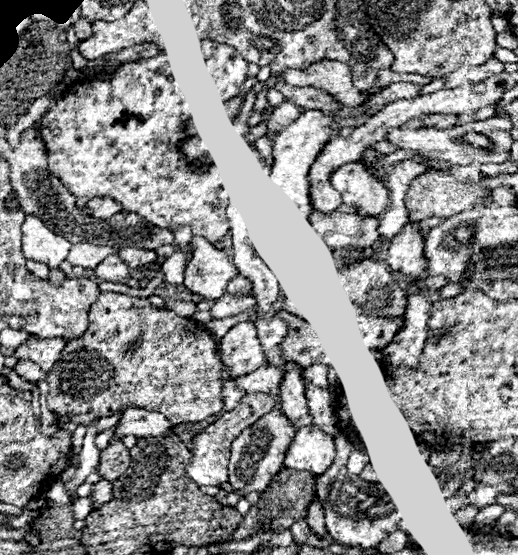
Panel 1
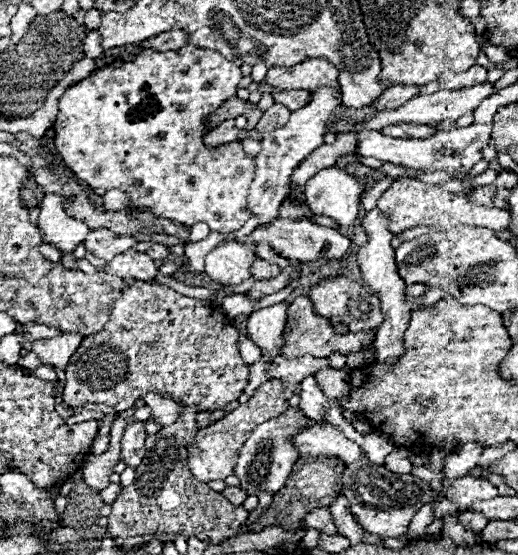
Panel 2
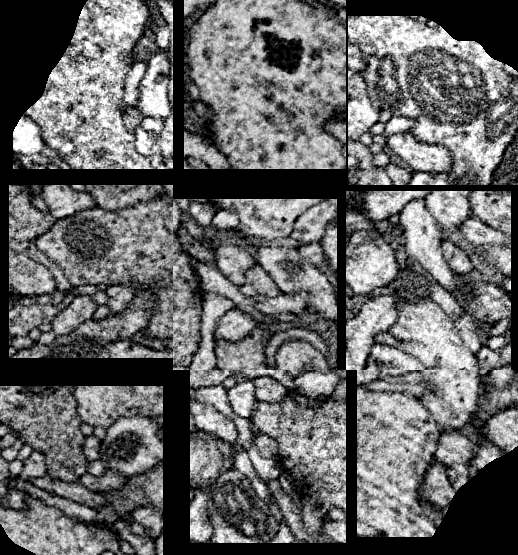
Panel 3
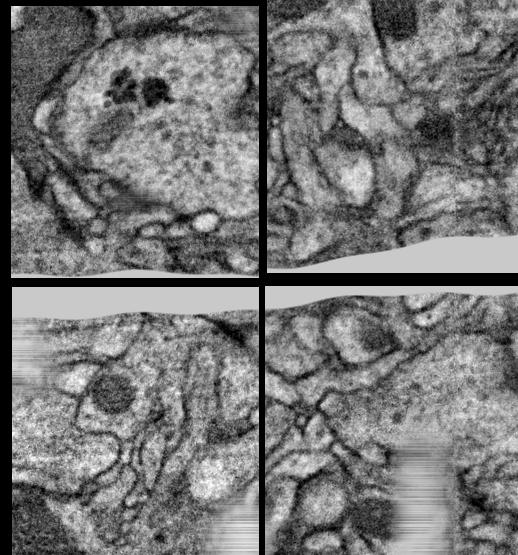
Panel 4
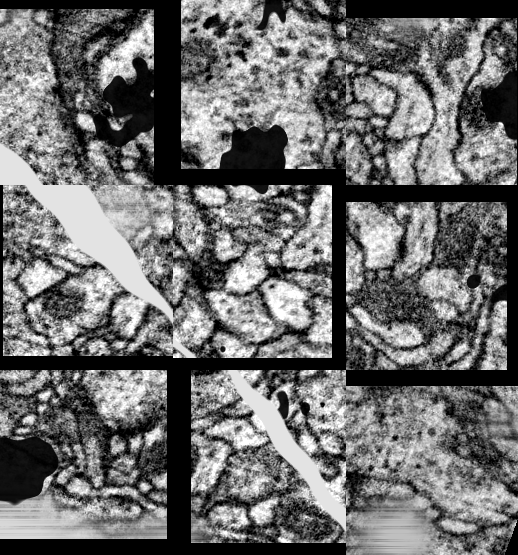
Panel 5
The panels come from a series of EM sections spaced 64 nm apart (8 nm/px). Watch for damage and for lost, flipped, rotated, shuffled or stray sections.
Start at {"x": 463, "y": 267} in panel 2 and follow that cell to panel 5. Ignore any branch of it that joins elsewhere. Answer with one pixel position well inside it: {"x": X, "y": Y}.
{"x": 399, "y": 335}

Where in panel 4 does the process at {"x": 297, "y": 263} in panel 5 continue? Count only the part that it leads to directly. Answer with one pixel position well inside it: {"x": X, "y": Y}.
{"x": 329, "y": 221}

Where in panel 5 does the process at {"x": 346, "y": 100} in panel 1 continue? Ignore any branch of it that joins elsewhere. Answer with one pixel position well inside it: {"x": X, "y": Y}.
{"x": 383, "y": 100}

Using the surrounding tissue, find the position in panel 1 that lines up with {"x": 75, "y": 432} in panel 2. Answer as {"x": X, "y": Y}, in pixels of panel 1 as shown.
{"x": 52, "y": 442}

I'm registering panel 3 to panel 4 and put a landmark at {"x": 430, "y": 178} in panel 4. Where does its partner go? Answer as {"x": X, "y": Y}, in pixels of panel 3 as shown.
{"x": 429, "y": 320}

